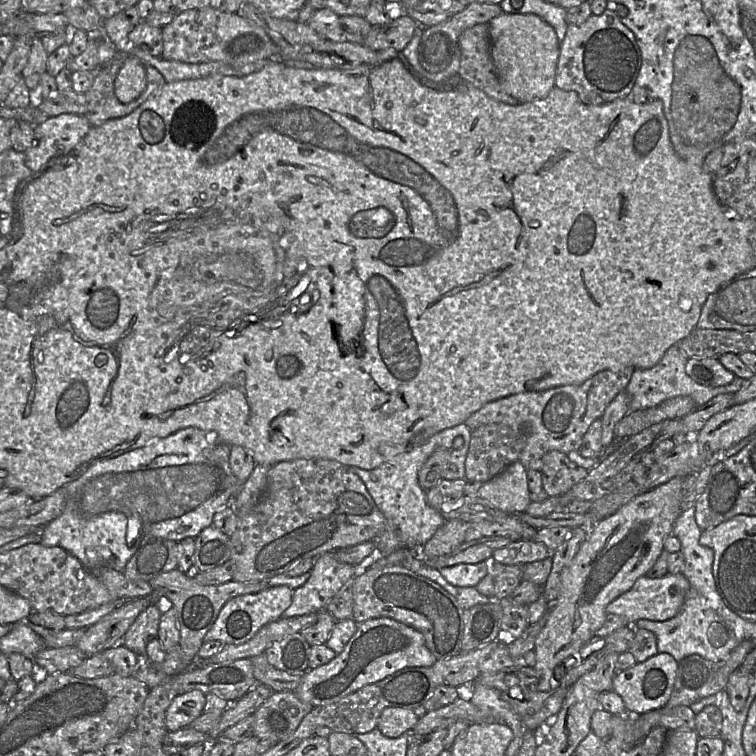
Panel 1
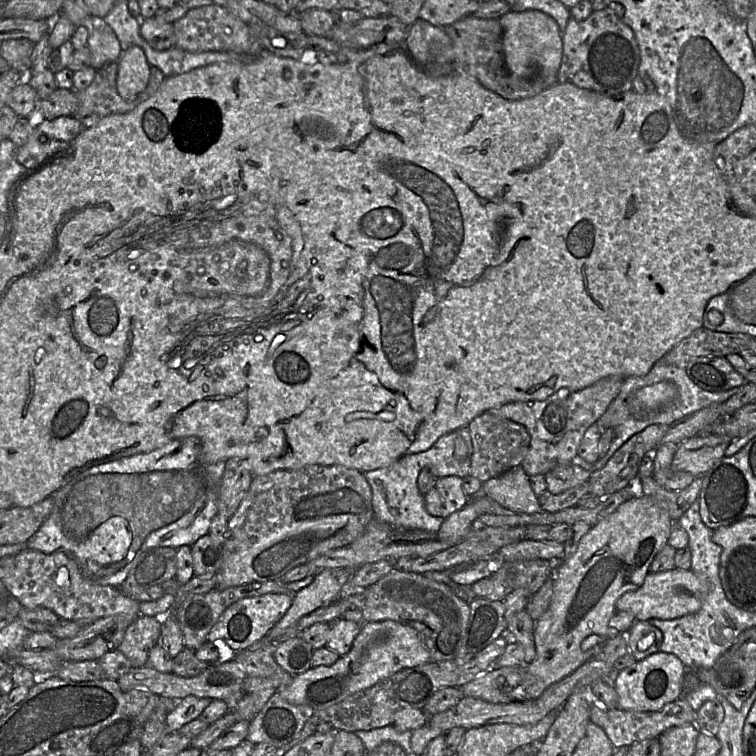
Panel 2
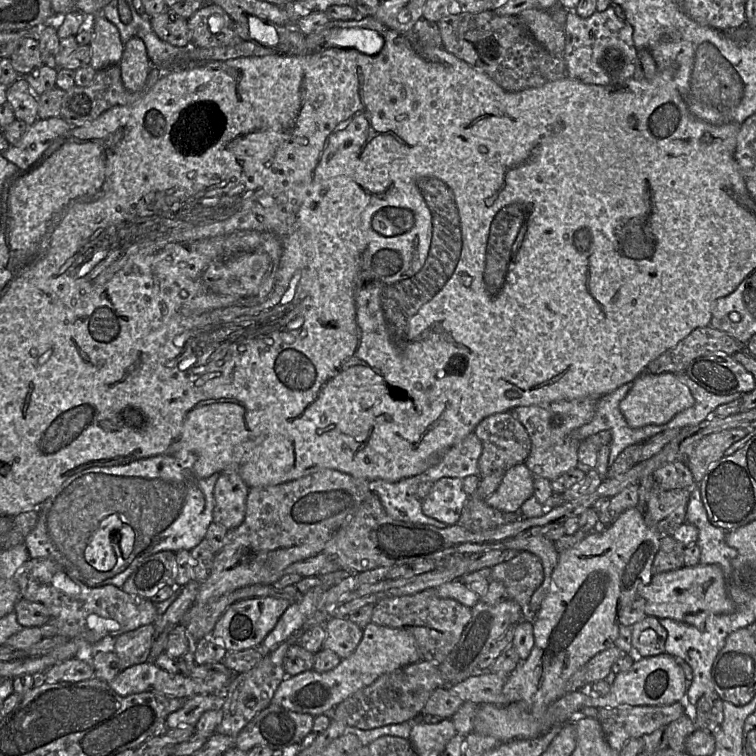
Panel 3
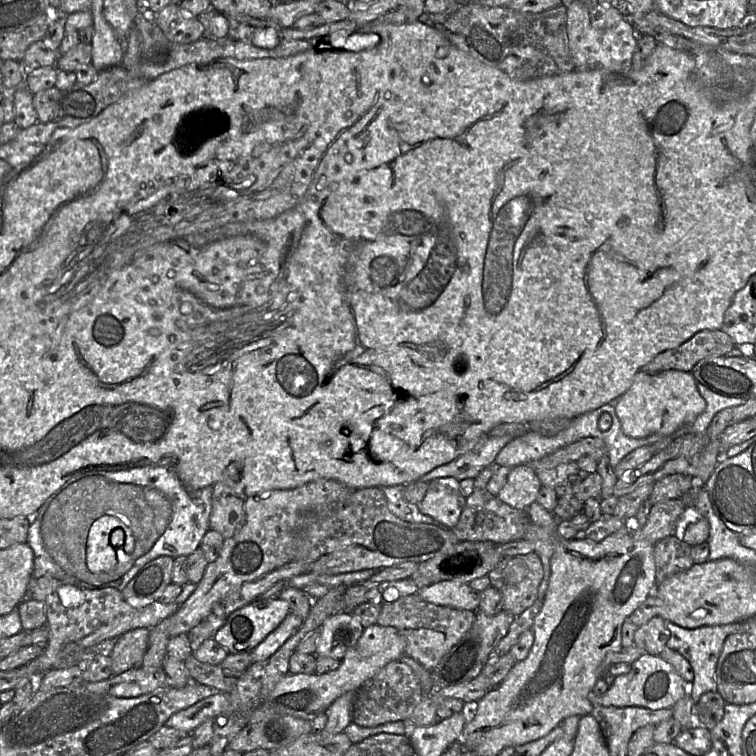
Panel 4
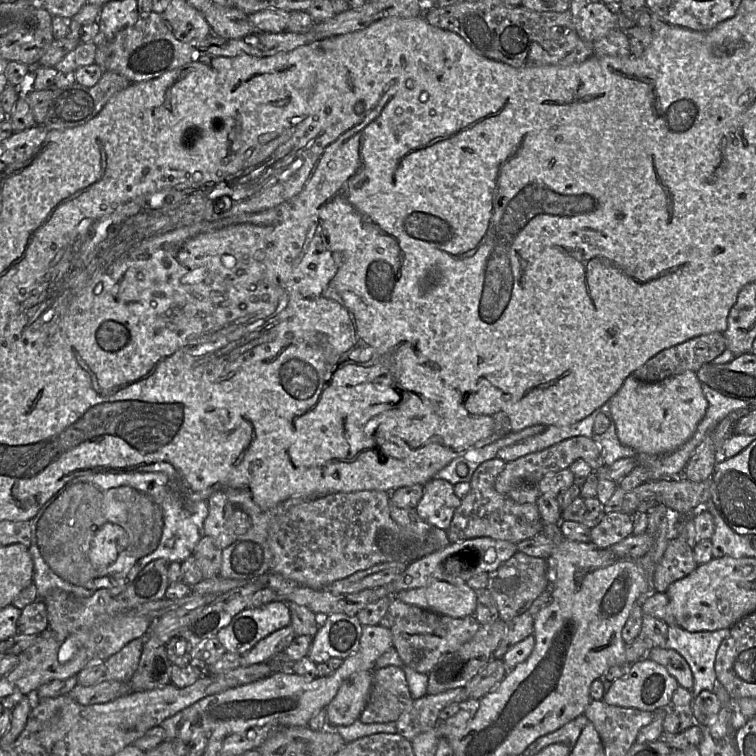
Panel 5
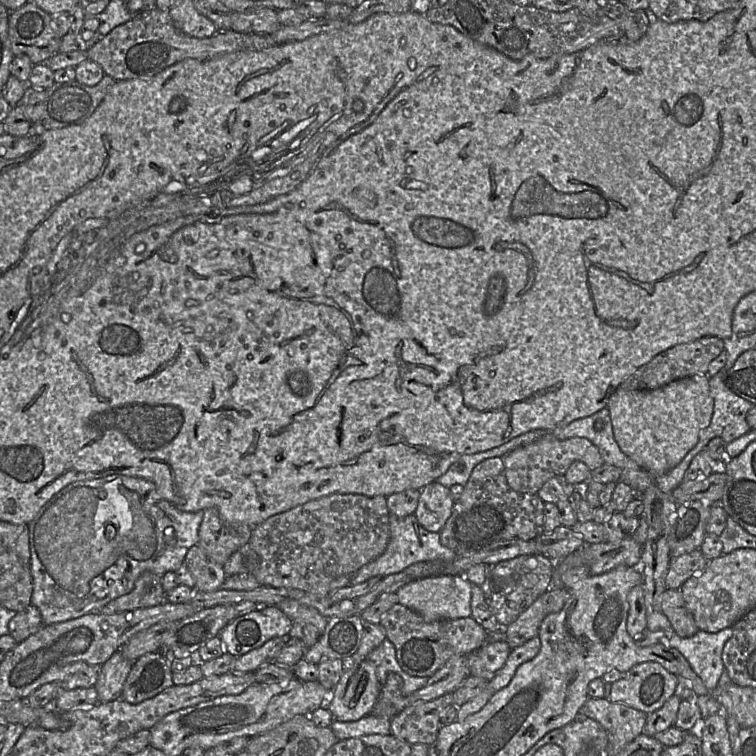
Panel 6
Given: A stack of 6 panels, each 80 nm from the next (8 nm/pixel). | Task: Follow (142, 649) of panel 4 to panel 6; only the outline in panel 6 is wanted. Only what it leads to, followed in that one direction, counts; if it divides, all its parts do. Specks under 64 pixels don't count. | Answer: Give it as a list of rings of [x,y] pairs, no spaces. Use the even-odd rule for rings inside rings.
[[[120,650],[100,665],[99,676],[94,685],[98,693],[98,703],[121,698],[124,683],[133,662],[126,659]]]

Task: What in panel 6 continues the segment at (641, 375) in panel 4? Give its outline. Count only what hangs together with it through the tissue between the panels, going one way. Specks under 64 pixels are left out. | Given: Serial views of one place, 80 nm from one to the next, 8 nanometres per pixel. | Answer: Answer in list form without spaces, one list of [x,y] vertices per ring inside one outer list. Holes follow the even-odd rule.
[[[696,374],[652,390],[617,387],[607,407],[614,438],[621,451],[642,469],[660,476],[683,459],[697,443],[701,430],[711,421],[713,399],[709,377]]]

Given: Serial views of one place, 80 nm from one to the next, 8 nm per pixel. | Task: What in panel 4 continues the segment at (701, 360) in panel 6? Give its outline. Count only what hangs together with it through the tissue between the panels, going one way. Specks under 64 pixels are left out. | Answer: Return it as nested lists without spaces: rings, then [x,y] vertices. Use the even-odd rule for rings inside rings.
[[[721,329],[702,330],[676,348],[659,353],[641,368],[649,374],[666,370],[691,372],[702,359],[724,356],[736,348],[732,338]]]

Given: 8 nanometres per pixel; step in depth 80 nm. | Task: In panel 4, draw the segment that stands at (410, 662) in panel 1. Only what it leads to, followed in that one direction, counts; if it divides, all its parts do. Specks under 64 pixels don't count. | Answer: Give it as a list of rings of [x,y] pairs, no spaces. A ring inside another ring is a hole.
[[[377,624],[364,628],[357,644],[341,660],[338,669],[324,674],[290,674],[283,677],[271,691],[267,699],[253,710],[249,724],[260,722],[266,717],[290,715],[312,721],[342,694],[357,691],[374,677],[385,665],[398,661],[405,655],[405,641],[394,627]]]

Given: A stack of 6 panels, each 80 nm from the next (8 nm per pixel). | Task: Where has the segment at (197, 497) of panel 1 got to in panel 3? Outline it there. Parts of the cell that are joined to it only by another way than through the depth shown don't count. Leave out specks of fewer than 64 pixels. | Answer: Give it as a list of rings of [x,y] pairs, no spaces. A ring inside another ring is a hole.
[[[157,455],[135,460],[123,465],[81,469],[70,476],[37,508],[37,523],[24,539],[24,544],[28,550],[29,557],[49,558],[54,560],[64,568],[71,578],[76,579],[89,587],[100,588],[106,585],[113,585],[117,588],[121,588],[130,577],[131,573],[136,569],[139,562],[144,558],[161,551],[172,551],[174,553],[180,550],[191,551],[204,539],[207,529],[213,521],[213,510],[215,506],[214,487],[219,475],[219,473],[215,473],[208,478],[196,478],[188,467],[187,462],[178,460],[171,455]]]

